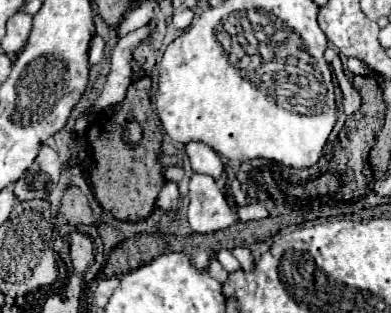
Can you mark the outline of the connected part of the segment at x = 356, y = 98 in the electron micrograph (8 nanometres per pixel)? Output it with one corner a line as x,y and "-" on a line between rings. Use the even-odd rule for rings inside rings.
335,58
335,60
331,62
331,68
333,68
335,78
337,78
337,84
339,84
341,92
343,92
343,110
345,110
345,114
353,114
353,112
361,106
361,96
359,96
359,92
351,86
351,82
345,78
339,58

